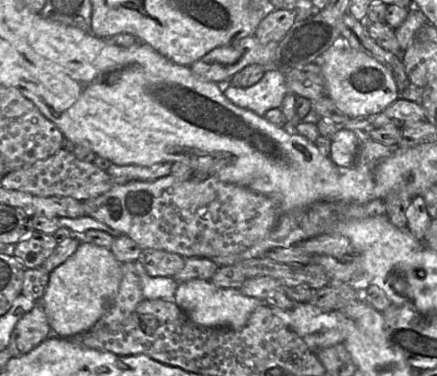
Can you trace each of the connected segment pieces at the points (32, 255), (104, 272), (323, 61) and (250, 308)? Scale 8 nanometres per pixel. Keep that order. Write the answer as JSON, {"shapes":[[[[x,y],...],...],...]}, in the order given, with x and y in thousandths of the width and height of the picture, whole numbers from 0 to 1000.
{"shapes":[[[[80,612],[69,630],[39,646],[30,678],[46,689],[62,715],[96,710],[130,654],[133,644],[121,625]]],[[[185,644],[174,670],[114,726],[94,803],[130,894],[162,899],[217,867],[263,798],[281,734],[279,707],[249,662]]],[[[801,120],[762,122],[716,168],[728,168],[737,184],[748,255],[801,314],[840,314],[913,263],[906,215],[890,184],[856,152]]],[[[444,742],[410,753],[398,803],[451,864],[485,872],[554,875],[577,830],[593,814],[613,811],[586,793],[554,782],[547,769],[501,766],[483,747]]]]}

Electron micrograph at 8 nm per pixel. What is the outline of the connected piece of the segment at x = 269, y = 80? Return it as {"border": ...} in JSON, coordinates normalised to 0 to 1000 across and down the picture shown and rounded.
{"border":[[[634,184],[609,186],[600,207],[570,231],[519,229],[513,253],[533,277],[568,290],[593,309],[622,287],[636,287],[664,239],[652,197]]]}

